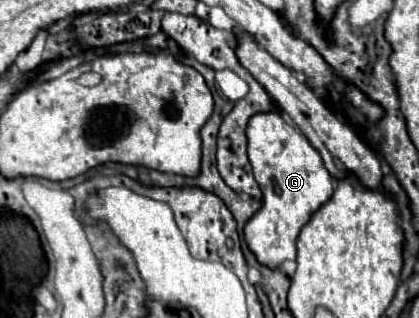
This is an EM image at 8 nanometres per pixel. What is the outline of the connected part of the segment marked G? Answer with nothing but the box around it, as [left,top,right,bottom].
[245,113,333,267]

